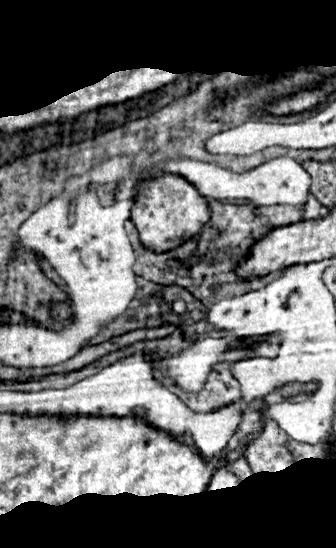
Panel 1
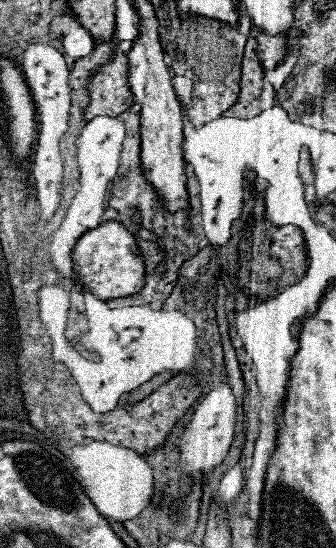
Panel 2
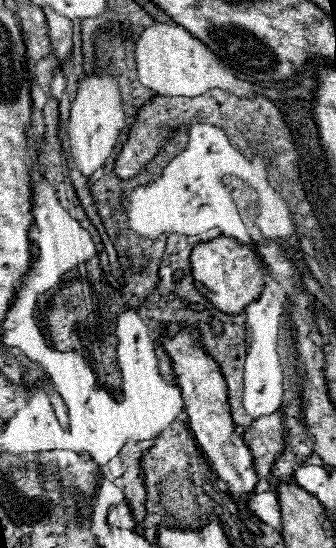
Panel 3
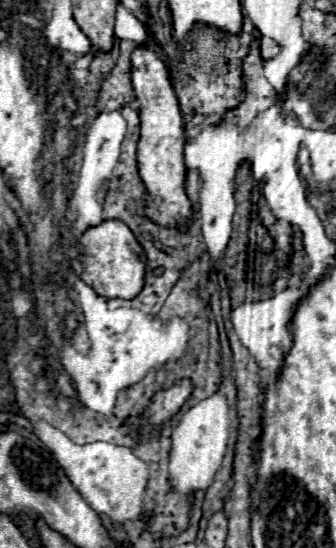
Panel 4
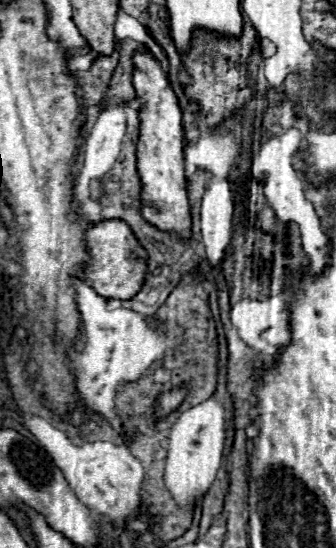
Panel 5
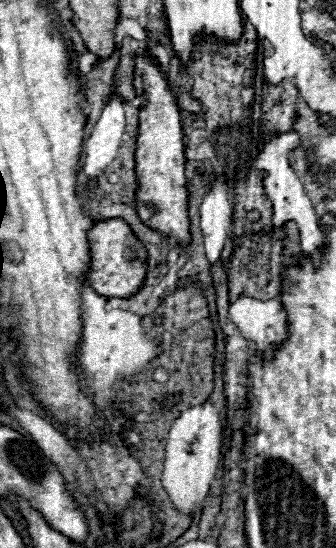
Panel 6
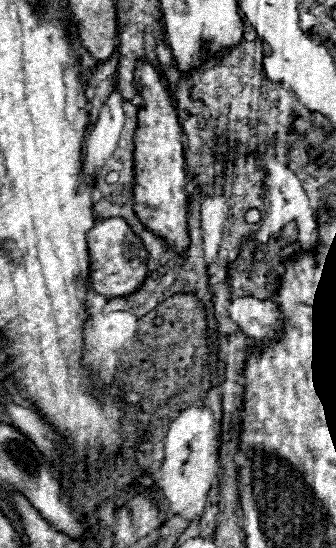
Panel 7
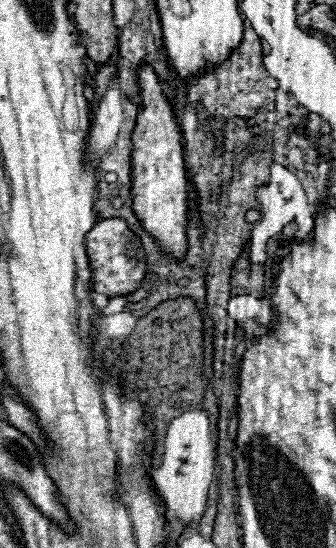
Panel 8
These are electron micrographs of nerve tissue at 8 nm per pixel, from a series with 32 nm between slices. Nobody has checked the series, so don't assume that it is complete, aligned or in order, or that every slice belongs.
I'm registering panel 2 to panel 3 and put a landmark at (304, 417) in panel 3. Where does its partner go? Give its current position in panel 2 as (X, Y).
(69, 103)

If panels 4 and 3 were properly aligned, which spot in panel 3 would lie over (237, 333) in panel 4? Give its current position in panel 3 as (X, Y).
(87, 233)

